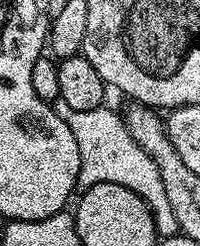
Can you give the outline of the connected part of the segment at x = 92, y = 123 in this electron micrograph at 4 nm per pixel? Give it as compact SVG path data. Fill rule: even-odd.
M58 99L55 110L63 121L67 121L67 129L75 133L75 145L79 145L79 177L78 188L84 189L100 183L114 183L131 189L149 206L153 220L159 225L175 224L175 213L167 202L167 192L163 189L163 177L159 177L159 169L155 169L155 161L143 153L143 149L131 137L124 118L120 114L108 111L108 106L99 109L71 109L67 101Z

